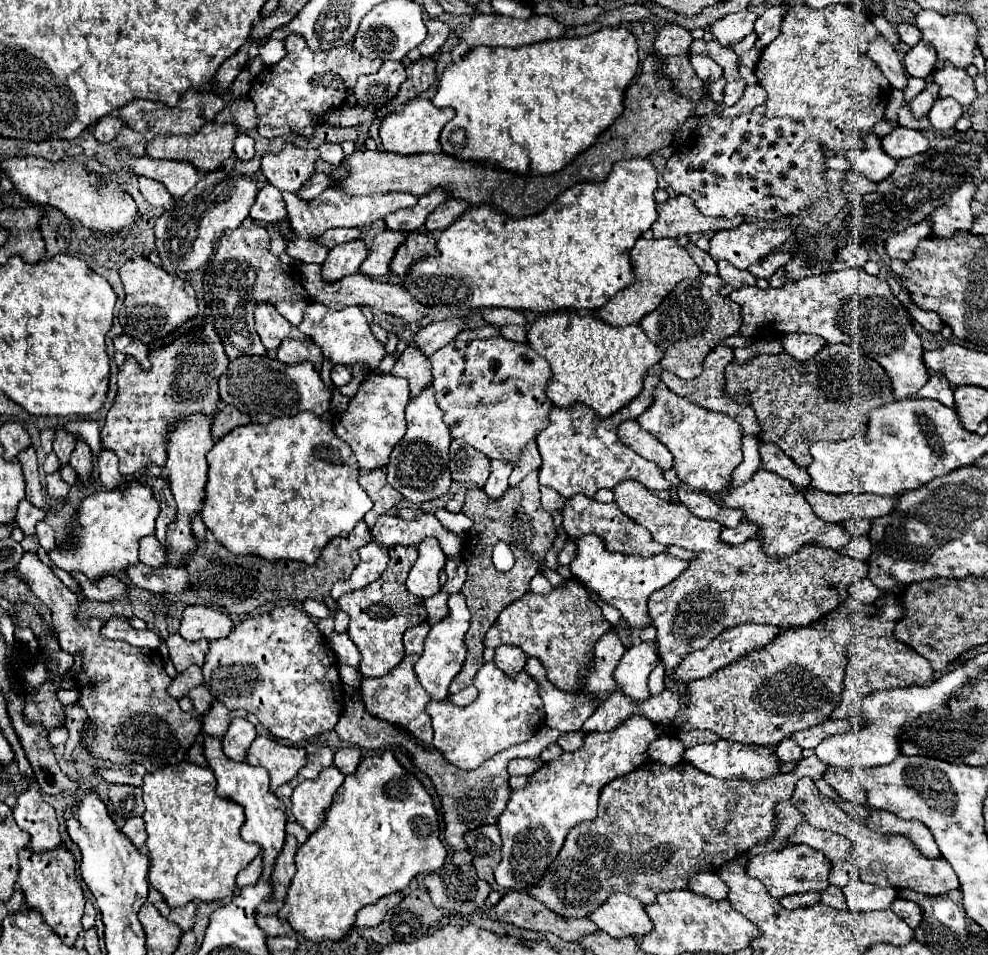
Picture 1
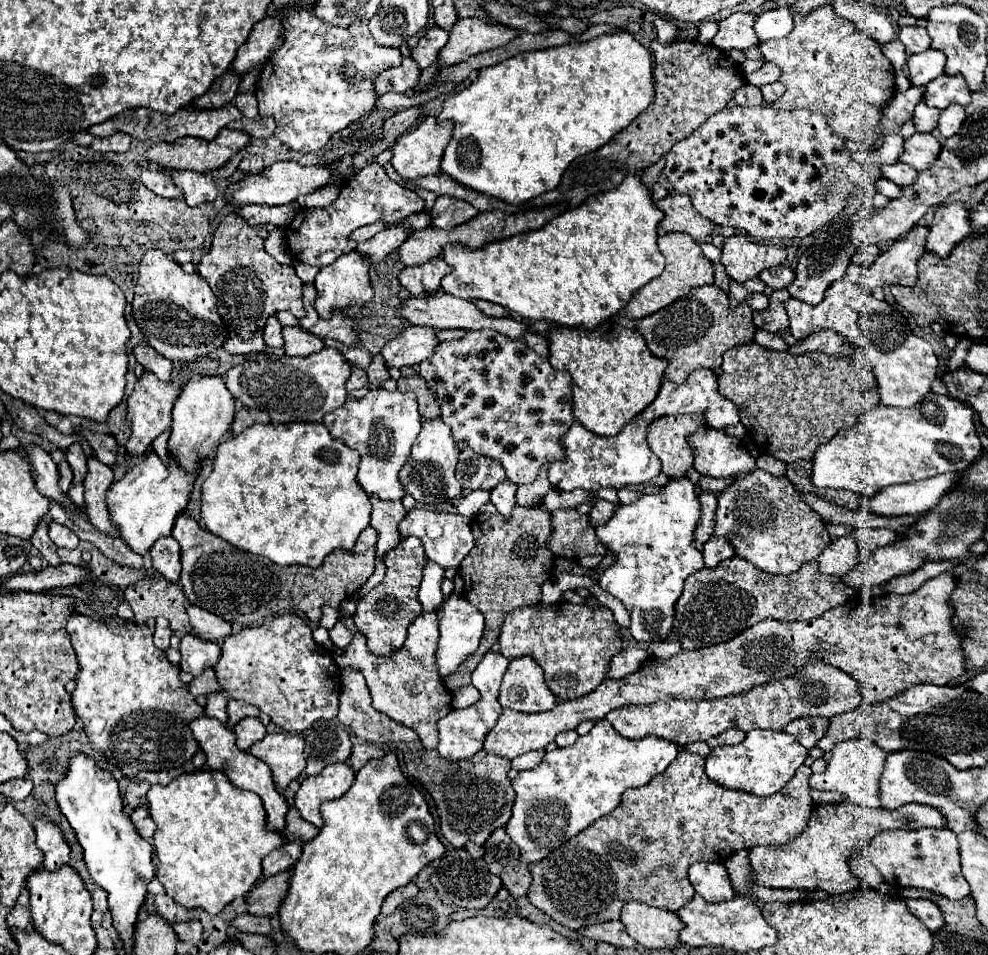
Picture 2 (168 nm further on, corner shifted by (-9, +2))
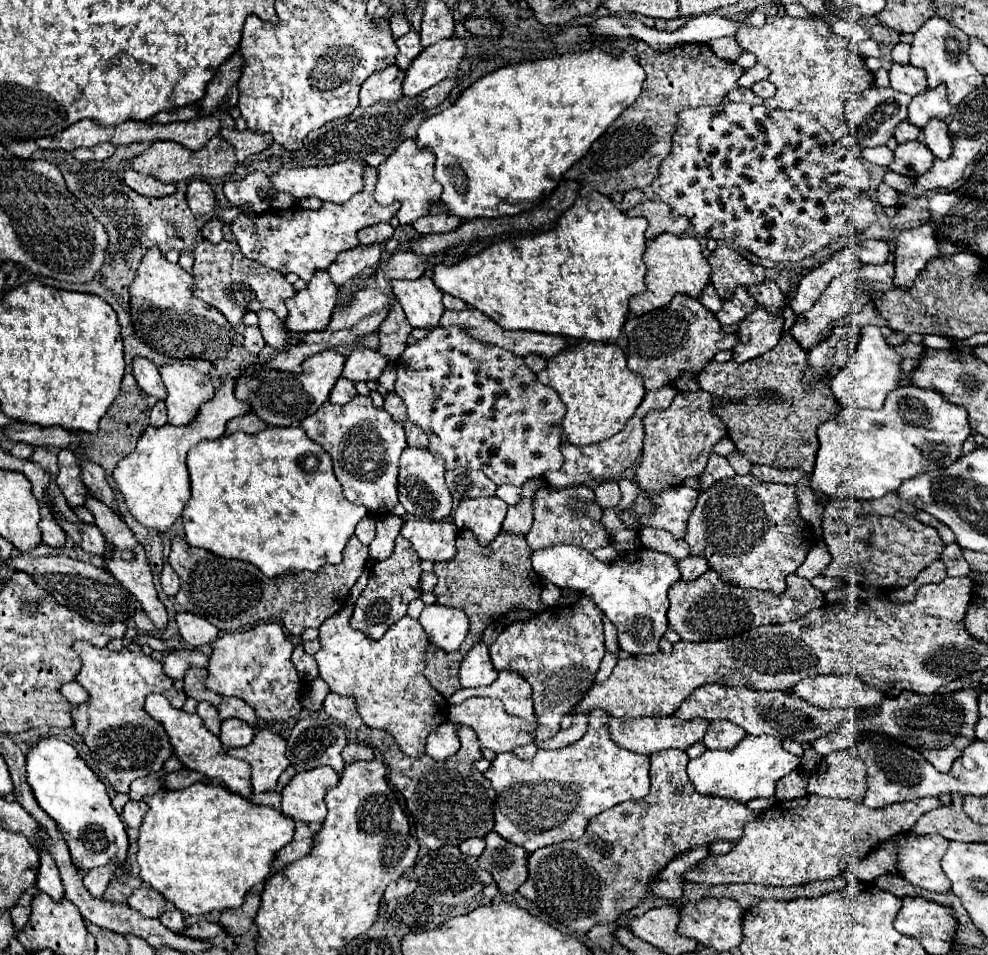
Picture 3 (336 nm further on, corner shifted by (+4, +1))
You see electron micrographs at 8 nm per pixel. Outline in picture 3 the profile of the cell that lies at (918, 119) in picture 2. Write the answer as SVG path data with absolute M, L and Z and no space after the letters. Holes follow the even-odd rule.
M900 122L896 126L896 132L894 132L894 138L896 138L898 144L910 142L910 140L918 140L918 136L920 136L920 128L912 126L910 122Z

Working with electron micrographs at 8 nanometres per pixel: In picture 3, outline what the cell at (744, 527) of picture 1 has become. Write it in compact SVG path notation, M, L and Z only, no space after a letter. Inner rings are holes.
M690 555L688 558L684 558L684 560L678 562L678 568L680 568L682 580L684 582L692 582L692 580L700 578L708 570L708 562L702 556Z

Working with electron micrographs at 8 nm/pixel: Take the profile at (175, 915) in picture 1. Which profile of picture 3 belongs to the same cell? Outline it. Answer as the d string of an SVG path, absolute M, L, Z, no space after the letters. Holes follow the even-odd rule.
M150 886L136 888L128 898L128 906L138 910L146 918L160 918L160 914L166 910L166 902L160 892Z

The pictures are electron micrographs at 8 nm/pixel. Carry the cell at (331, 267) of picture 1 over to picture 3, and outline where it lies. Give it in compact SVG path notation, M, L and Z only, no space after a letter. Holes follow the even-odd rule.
M316 272L306 290L296 292L288 302L288 316L284 330L290 334L320 332L328 326L334 306L338 304L340 290L328 278L328 272Z

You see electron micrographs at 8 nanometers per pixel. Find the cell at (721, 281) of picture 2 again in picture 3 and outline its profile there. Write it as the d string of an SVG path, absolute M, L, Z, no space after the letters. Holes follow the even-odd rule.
M712 284L702 292L702 296L700 296L698 300L700 300L700 304L704 304L704 308L708 308L708 310L714 312L714 314L722 308L722 300L720 300L720 296L716 294L716 290L712 288Z

